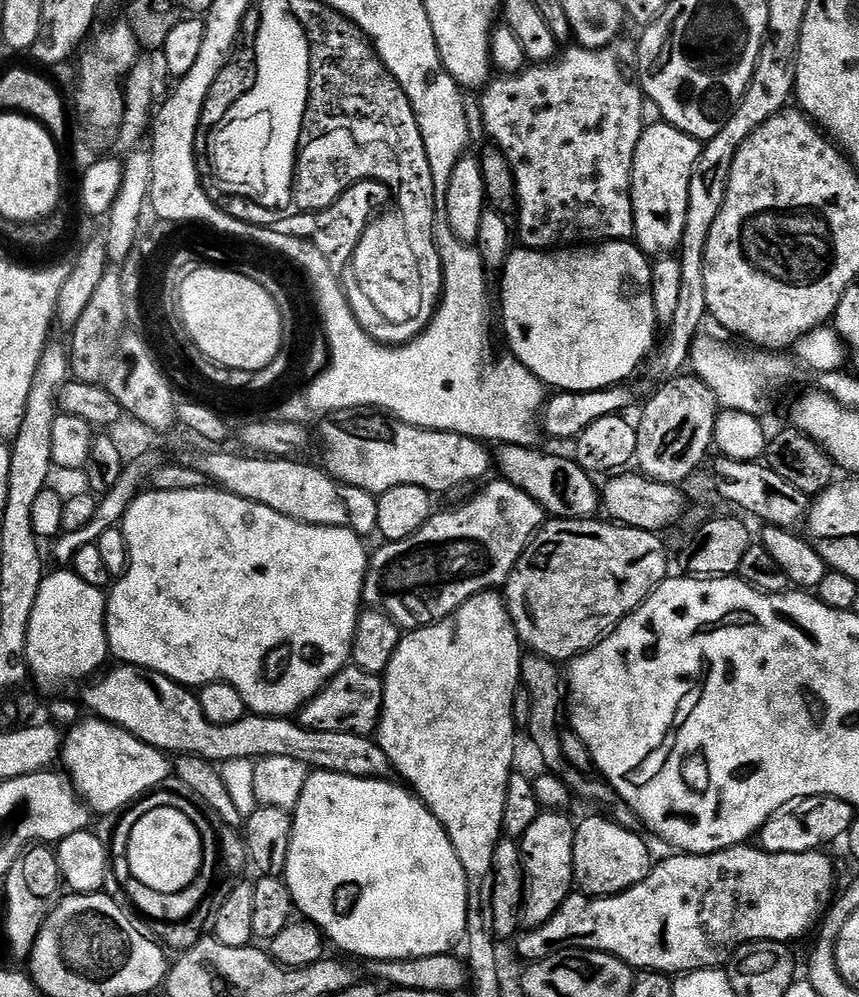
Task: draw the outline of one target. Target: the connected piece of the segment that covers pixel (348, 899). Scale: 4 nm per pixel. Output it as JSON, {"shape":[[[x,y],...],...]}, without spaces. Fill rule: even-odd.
{"shape":[[[313,771],[309,775],[306,786],[302,790],[302,798],[298,798],[292,812],[292,837],[290,838],[290,854],[284,867],[283,879],[288,882],[288,889],[296,903],[296,912],[305,921],[311,922],[332,940],[344,952],[352,956],[365,956],[365,961],[374,960],[409,960],[442,954],[451,949],[456,939],[461,939],[466,930],[468,917],[468,875],[462,870],[462,862],[458,862],[458,854],[454,854],[454,846],[446,834],[446,830],[430,814],[428,807],[407,787],[399,783],[391,784],[388,778],[369,778],[363,780],[357,776],[343,776],[333,772]]]}

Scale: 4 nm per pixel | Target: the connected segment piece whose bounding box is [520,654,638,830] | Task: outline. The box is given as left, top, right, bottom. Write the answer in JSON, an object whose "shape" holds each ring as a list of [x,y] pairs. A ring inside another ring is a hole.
{"shape":[[[528,654],[520,661],[520,679],[523,687],[527,688],[530,694],[530,722],[526,729],[526,735],[532,739],[532,744],[536,747],[536,752],[540,755],[540,760],[545,764],[547,771],[551,775],[562,778],[562,782],[566,782],[566,786],[572,792],[573,797],[589,800],[592,804],[597,804],[600,808],[608,808],[607,815],[611,817],[615,823],[621,824],[629,830],[637,827],[638,821],[636,815],[628,809],[628,805],[620,799],[608,783],[603,779],[595,778],[591,780],[587,771],[575,768],[566,758],[566,754],[562,750],[562,742],[560,734],[562,725],[560,725],[560,712],[562,716],[562,672],[560,672],[555,663],[545,659],[544,656]]]}

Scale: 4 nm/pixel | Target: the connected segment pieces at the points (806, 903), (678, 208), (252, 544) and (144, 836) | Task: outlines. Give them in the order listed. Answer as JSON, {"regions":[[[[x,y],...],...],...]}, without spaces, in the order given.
{"regions":[[[[752,846],[724,848],[721,852],[709,852],[707,854],[668,854],[672,856],[666,857],[661,864],[659,861],[641,884],[636,884],[625,892],[620,892],[617,896],[589,898],[584,894],[570,895],[545,924],[539,924],[537,928],[521,931],[515,941],[515,943],[517,942],[516,948],[520,951],[520,956],[524,962],[544,960],[547,956],[554,955],[555,952],[563,952],[565,948],[581,948],[587,952],[605,952],[611,956],[617,956],[623,964],[627,964],[633,970],[683,974],[685,972],[697,972],[703,968],[720,968],[727,965],[728,961],[732,959],[732,953],[737,948],[743,944],[750,944],[754,940],[773,940],[779,944],[793,942],[792,940],[798,939],[812,923],[814,923],[813,925],[817,923],[818,917],[825,909],[826,903],[829,901],[828,894],[832,890],[832,864],[823,856],[825,853],[820,850],[799,852],[798,854],[778,854],[777,852],[765,852],[759,846],[748,847]]],[[[661,123],[645,128],[634,150],[632,163],[632,213],[636,234],[635,243],[641,252],[652,258],[672,254],[681,247],[683,231],[686,227],[687,202],[690,201],[690,178],[700,157],[701,141],[690,134],[678,130],[672,124]]],[[[215,486],[169,492],[141,491],[128,507],[122,527],[128,547],[128,569],[111,585],[104,614],[108,651],[120,659],[117,661],[121,665],[157,672],[189,690],[199,690],[205,684],[217,682],[229,684],[242,694],[242,702],[246,702],[249,713],[288,718],[299,713],[307,700],[312,700],[349,663],[352,639],[362,611],[362,597],[366,592],[370,552],[364,549],[365,541],[348,528],[303,524],[294,518],[286,518],[286,514],[278,514],[278,510],[270,510],[270,506],[238,498]]],[[[153,809],[138,818],[130,831],[126,855],[131,879],[162,894],[174,894],[186,890],[198,878],[203,866],[203,838],[194,820],[182,810]]]]}

